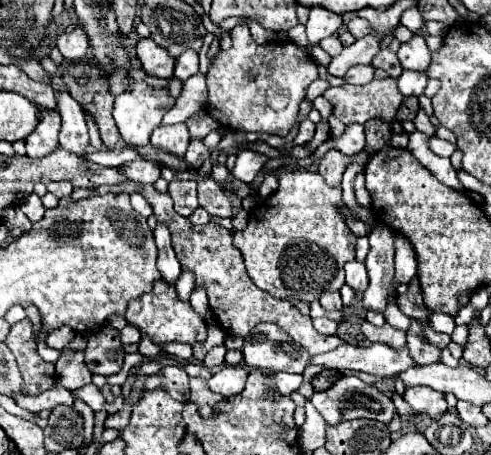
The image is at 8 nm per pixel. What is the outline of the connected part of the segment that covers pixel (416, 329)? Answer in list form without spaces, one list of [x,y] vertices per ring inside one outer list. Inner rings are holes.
[[[413,319],[409,331],[407,331],[407,349],[411,353],[411,359],[419,365],[429,365],[429,363],[435,363],[439,361],[439,355],[441,355],[441,349],[437,347],[431,347],[429,343],[425,343],[423,339],[423,327],[417,319]]]

